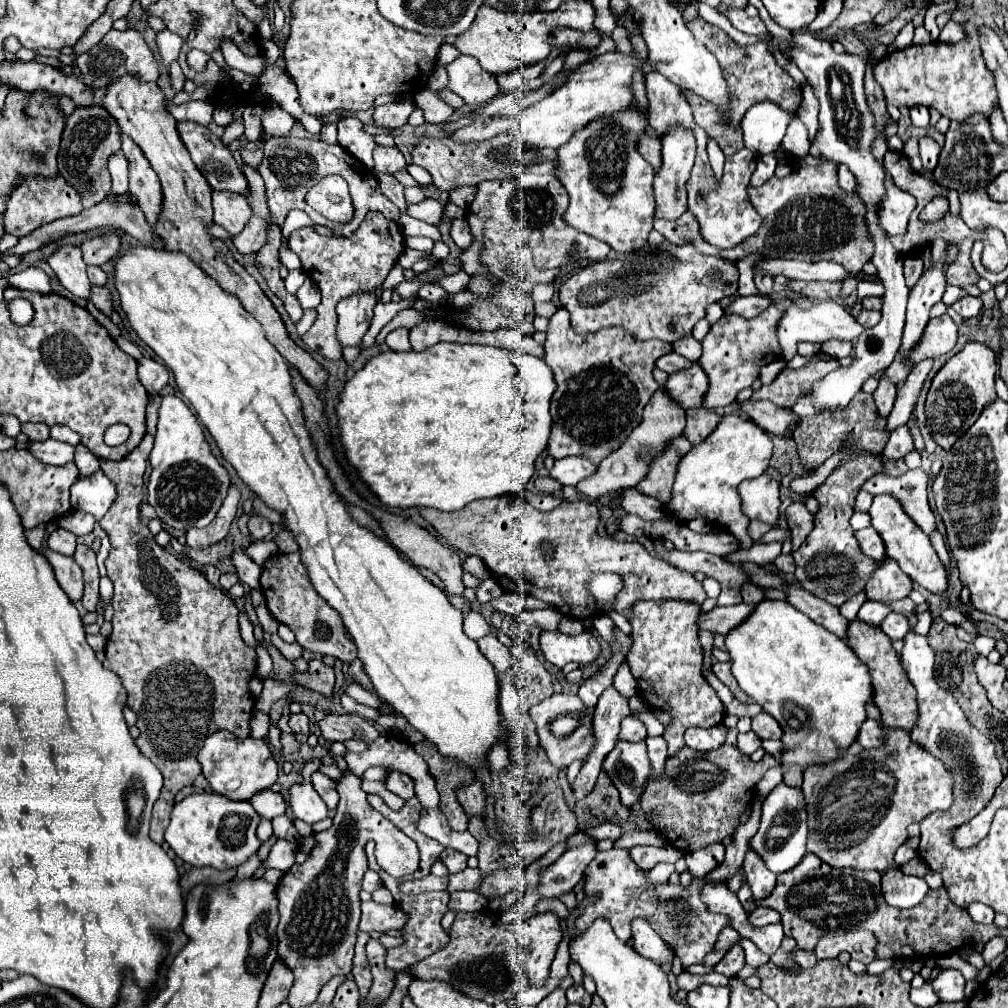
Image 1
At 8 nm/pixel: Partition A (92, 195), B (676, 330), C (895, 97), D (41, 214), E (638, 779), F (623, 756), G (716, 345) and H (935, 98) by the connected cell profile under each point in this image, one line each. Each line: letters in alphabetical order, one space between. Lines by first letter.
A
B
C H
D
E F
G

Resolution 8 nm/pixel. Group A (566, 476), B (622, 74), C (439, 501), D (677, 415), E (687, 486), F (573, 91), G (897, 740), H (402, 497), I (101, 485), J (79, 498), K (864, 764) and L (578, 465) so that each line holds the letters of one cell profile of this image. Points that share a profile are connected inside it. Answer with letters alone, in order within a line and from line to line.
A L
B F
C H
D
E
G K
I J

